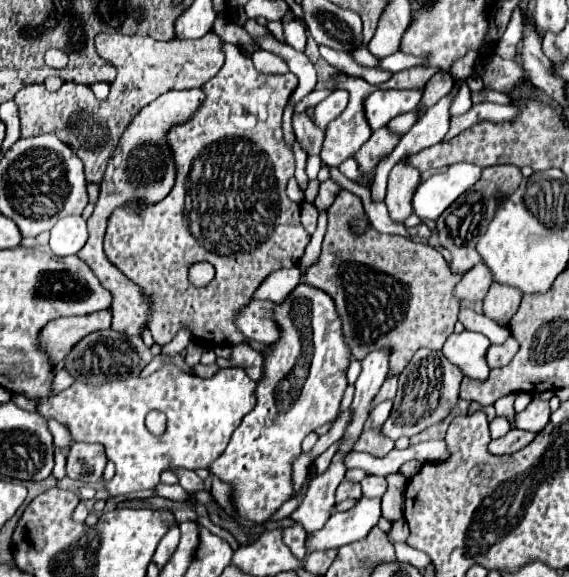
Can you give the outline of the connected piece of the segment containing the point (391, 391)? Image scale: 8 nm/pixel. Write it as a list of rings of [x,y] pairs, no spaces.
[[[393,376],[393,378],[385,380],[385,384],[383,384],[383,386],[381,386],[381,390],[379,390],[379,394],[377,394],[377,396],[375,396],[375,400],[371,402],[371,408],[373,408],[375,404],[379,404],[379,402],[393,400],[393,396],[395,396],[395,390],[397,390],[397,376]]]

